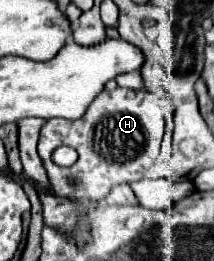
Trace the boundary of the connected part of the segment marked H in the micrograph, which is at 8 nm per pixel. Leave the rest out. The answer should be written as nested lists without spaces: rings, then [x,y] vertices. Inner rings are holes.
[[[128,88],[104,90],[94,104],[90,104],[82,120],[46,120],[40,130],[38,154],[54,192],[58,192],[58,196],[90,196],[102,200],[112,186],[142,180],[146,168],[150,168],[160,154],[166,122],[160,98],[146,90]],[[62,144],[78,152],[78,160],[70,168],[60,168],[50,158]]]

